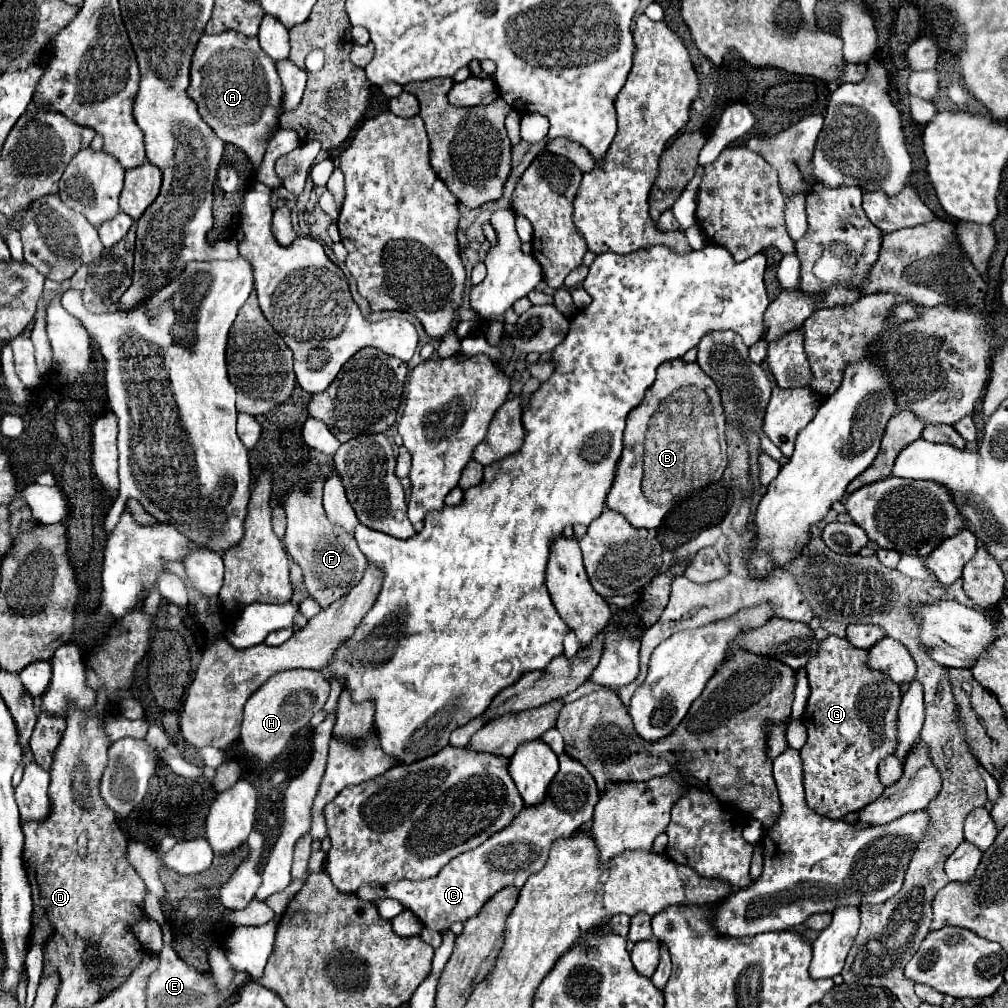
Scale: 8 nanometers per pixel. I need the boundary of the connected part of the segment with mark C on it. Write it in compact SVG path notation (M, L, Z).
M562 754L560 756L560 772L554 776L546 802L538 806L526 806L520 816L502 832L496 832L486 844L474 848L474 852L466 852L456 856L430 880L400 880L388 884L364 884L358 888L356 896L366 902L376 902L382 898L398 900L406 910L414 912L418 920L436 932L446 932L454 922L466 922L476 916L480 908L502 888L514 886L522 890L524 882L540 872L540 868L548 860L548 852L558 838L570 838L578 832L586 822L592 820L594 806L600 794L590 772L574 758Z

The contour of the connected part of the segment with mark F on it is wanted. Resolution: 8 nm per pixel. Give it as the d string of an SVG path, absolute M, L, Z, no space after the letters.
M324 480L310 482L310 488L294 488L294 492L286 492L280 506L288 518L288 530L284 536L286 550L290 558L302 568L308 594L322 608L328 608L362 580L368 560L360 552L352 534L338 528L338 524L330 524L322 506L322 488Z

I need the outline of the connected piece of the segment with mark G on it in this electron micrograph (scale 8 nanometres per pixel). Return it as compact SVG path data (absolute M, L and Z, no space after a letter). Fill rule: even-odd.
M828 636L820 642L816 656L806 664L810 698L802 714L802 722L808 728L806 746L800 750L804 762L804 792L806 804L820 816L842 818L850 812L858 812L866 804L874 802L884 786L878 780L876 768L882 758L894 752L896 740L896 712L902 700L900 686L886 678L882 672L872 672L866 666L866 652L854 648L846 638Z

